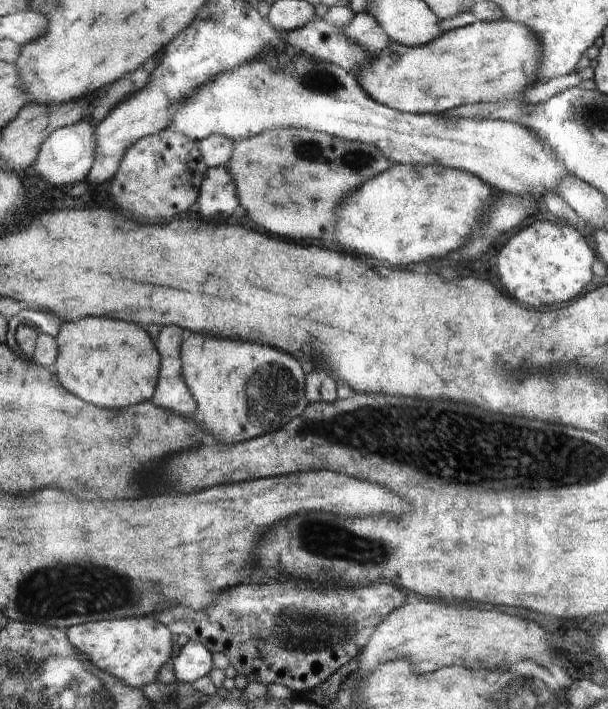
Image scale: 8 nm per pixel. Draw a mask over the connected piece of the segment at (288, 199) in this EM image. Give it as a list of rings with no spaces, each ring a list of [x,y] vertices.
[[[269,129],[248,139],[233,142],[233,155],[227,172],[232,176],[240,206],[248,218],[254,220],[268,234],[276,234],[290,240],[320,238],[324,230],[334,230],[334,210],[348,194],[356,193],[362,182],[384,173],[393,165],[377,147],[365,143],[346,141],[333,135],[307,129]]]

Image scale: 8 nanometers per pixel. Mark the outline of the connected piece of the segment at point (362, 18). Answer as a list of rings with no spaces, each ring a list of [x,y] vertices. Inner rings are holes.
[[[367,13],[355,14],[349,24],[342,28],[346,39],[362,46],[370,55],[376,55],[387,48],[392,40],[377,24],[375,17]]]

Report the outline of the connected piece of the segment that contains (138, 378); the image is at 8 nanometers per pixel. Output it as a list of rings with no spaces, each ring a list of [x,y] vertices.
[[[84,318],[78,322],[64,322],[57,342],[60,350],[55,366],[58,368],[58,378],[62,378],[62,384],[72,394],[78,394],[82,400],[94,402],[102,408],[130,408],[154,400],[161,382],[163,357],[158,352],[152,336],[142,326],[112,318]]]

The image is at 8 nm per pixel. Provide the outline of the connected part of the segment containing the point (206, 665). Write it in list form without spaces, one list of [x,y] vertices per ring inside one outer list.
[[[189,641],[173,660],[177,679],[193,683],[209,674],[214,668],[212,655],[202,644]]]

